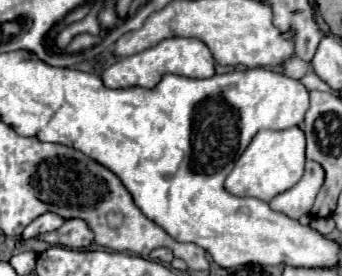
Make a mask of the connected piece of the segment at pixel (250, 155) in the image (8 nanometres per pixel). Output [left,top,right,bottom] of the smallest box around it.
[225,128,306,202]

